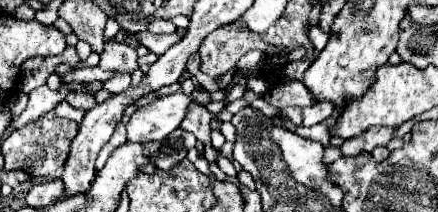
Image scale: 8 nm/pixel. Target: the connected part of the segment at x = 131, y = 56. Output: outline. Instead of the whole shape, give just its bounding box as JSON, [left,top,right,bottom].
[100,40,138,74]

